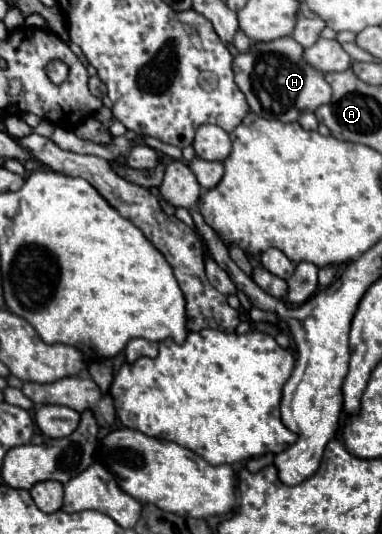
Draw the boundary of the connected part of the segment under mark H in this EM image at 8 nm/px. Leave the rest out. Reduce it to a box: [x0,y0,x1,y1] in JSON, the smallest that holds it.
[233,37,331,123]

